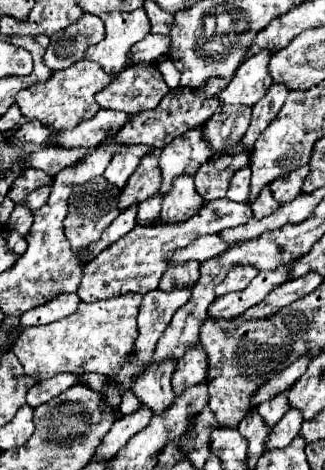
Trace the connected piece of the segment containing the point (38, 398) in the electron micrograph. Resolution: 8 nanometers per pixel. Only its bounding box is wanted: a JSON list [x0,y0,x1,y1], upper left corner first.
[27,373,77,407]

